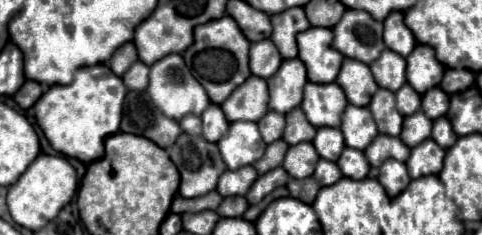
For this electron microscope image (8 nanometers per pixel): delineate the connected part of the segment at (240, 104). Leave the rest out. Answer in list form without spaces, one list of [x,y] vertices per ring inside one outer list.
[[[249,76],[221,108],[225,108],[225,116],[229,116],[229,122],[233,120],[251,120],[257,122],[265,112],[269,104],[269,90],[267,82],[261,80],[259,76]]]

